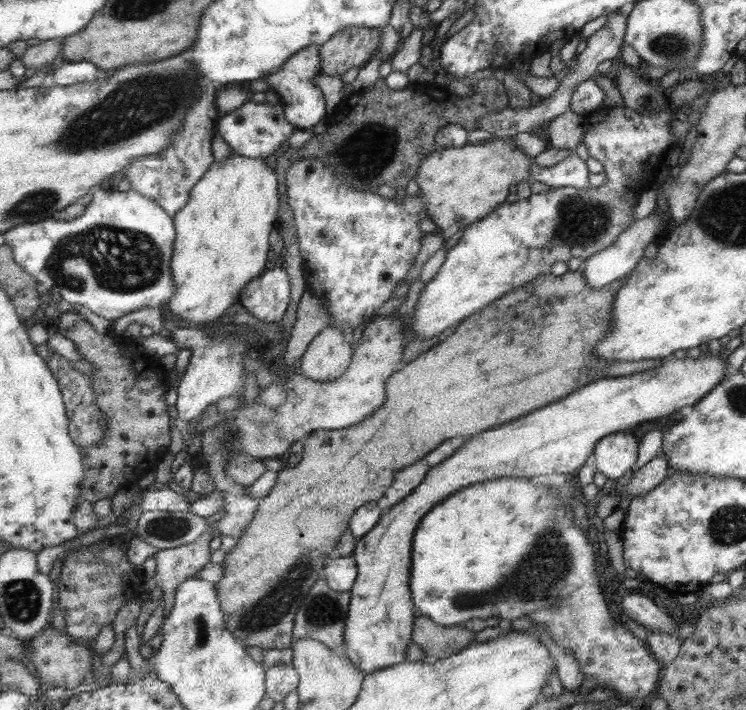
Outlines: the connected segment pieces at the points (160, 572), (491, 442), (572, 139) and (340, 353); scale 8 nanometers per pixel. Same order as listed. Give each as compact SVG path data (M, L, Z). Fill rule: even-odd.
M207 531L193 542L176 546L174 549L159 550L153 554L156 562L154 574L145 577L142 590L161 588L163 619L173 608L174 593L180 584L207 564L209 552L203 552L203 548L207 548L211 538L213 538L211 531Z
M705 353L696 359L685 357L684 359L677 360L673 357L669 357L662 359L660 365L653 367L653 369L631 373L630 375L605 377L595 379L595 381L589 381L589 384L581 385L581 388L575 389L575 392L573 392L569 398L561 398L561 400L557 400L555 404L543 406L543 408L539 409L539 412L537 412L537 410L533 410L533 412L531 412L531 414L527 414L525 418L517 418L517 420L512 420L508 423L492 428L491 430L480 432L479 434L473 435L467 439L463 442L463 444L461 444L461 446L459 446L459 448L457 448L457 450L455 450L455 452L453 452L453 454L451 454L451 456L449 456L449 458L446 458L443 462L432 466L428 470L428 475L424 481L422 481L420 485L417 485L407 497L397 502L397 504L394 504L388 512L380 516L380 520L377 521L377 524L373 526L368 533L365 533L361 536L361 538L356 539L351 556L356 558L357 578L353 583L352 588L348 590L350 594L350 601L345 619L345 630L343 631L344 648L341 652L343 656L345 656L349 662L353 664L353 666L359 667L360 670L364 672L364 675L373 674L373 672L377 672L377 670L387 668L393 664L402 663L403 660L405 660L405 648L407 648L407 642L412 641L413 632L413 604L411 604L412 593L411 590L409 590L408 585L408 582L411 580L412 537L415 536L413 534L413 530L416 530L417 526L420 524L421 518L423 518L424 514L427 514L429 510L432 509L433 505L439 504L445 497L452 496L453 493L460 492L460 490L466 486L475 485L479 482L492 481L495 478L512 478L513 476L516 478L531 478L534 476L550 475L553 473L568 475L568 477L573 476L575 471L578 468L581 468L585 460L587 460L589 455L592 454L593 449L596 448L597 441L600 441L601 438L607 437L613 433L628 432L631 428L633 428L633 424L639 424L639 422L653 420L654 418L661 418L661 416L665 416L665 414L675 414L679 416L682 412L687 411L690 406L695 405L700 398L704 397L704 394L709 392L709 390L712 390L712 388L717 385L717 382L720 382L721 378L725 375L725 358L723 353L714 356Z
M571 110L552 118L547 126L550 147L574 150L577 144L582 142L584 122L585 118Z
M327 326L311 340L295 369L305 378L321 382L333 381L349 366L349 342L339 328Z

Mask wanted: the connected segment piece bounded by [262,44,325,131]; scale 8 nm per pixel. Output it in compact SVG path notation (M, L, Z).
M309 45L300 52L293 53L281 69L263 77L263 82L268 88L279 96L279 104L282 105L284 117L294 128L309 131L325 114L325 102L319 92L319 88L313 84L313 78L319 72L319 45Z

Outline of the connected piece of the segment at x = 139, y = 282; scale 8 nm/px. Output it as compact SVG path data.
M133 190L95 192L85 214L73 221L45 220L37 224L15 226L3 235L3 246L12 250L15 263L32 276L44 294L56 296L69 304L80 304L110 322L139 308L157 308L173 296L172 248L176 239L175 222L151 199Z

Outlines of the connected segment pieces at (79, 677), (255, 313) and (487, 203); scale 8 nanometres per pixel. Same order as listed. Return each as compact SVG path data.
M45 626L45 628L39 632L35 637L29 640L29 660L31 660L31 666L33 666L33 677L40 683L40 686L46 686L47 689L63 688L73 689L87 679L87 674L91 670L91 654L94 654L92 644L85 646L73 642L72 638L67 634L62 634L56 631L52 626Z
M273 264L270 270L245 285L240 304L253 318L267 323L283 316L289 304L290 281L283 269Z
M492 137L492 140L477 145L438 148L421 161L415 176L418 192L421 192L420 200L425 202L424 213L448 239L503 203L509 184L513 186L521 180L530 183L530 164L532 159L527 154L523 154L512 141L506 143L501 137Z

